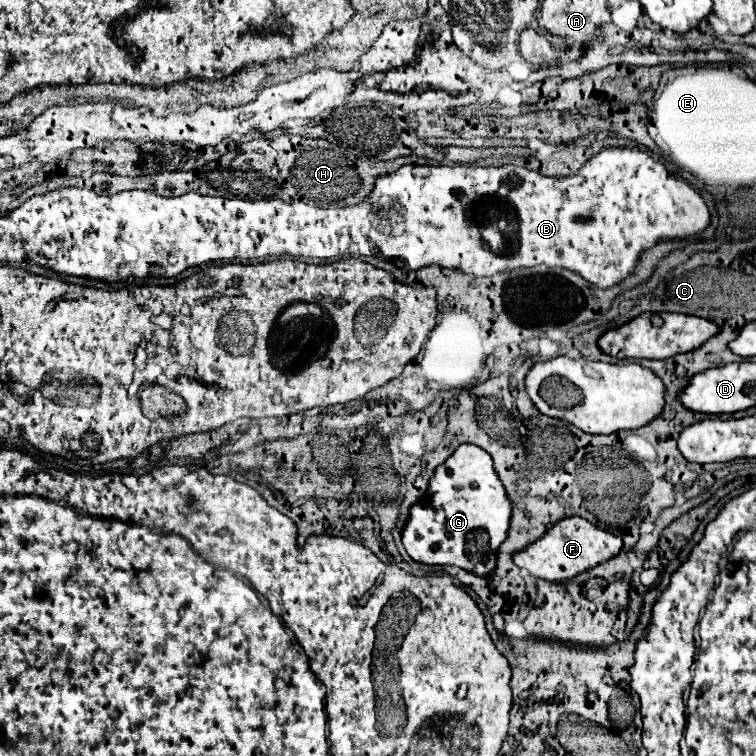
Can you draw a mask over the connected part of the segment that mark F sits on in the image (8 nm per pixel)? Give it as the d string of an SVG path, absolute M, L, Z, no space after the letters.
M568 518L568 520L562 520L560 524L556 524L556 528L552 528L552 532L548 532L548 536L542 536L540 540L536 540L536 544L530 544L528 548L516 552L514 562L518 568L528 570L536 578L542 578L548 582L566 582L574 576L594 568L596 564L602 564L602 562L614 558L620 550L622 550L620 536L604 532L584 518Z

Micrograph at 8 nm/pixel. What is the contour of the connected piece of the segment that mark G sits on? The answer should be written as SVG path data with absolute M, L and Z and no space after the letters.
M460 444L454 450L454 454L442 466L436 468L426 496L412 506L410 520L402 530L402 542L406 552L420 564L460 566L462 570L488 578L496 568L496 552L508 536L510 516L512 516L512 502L504 490L502 480L494 470L490 454L476 444Z

